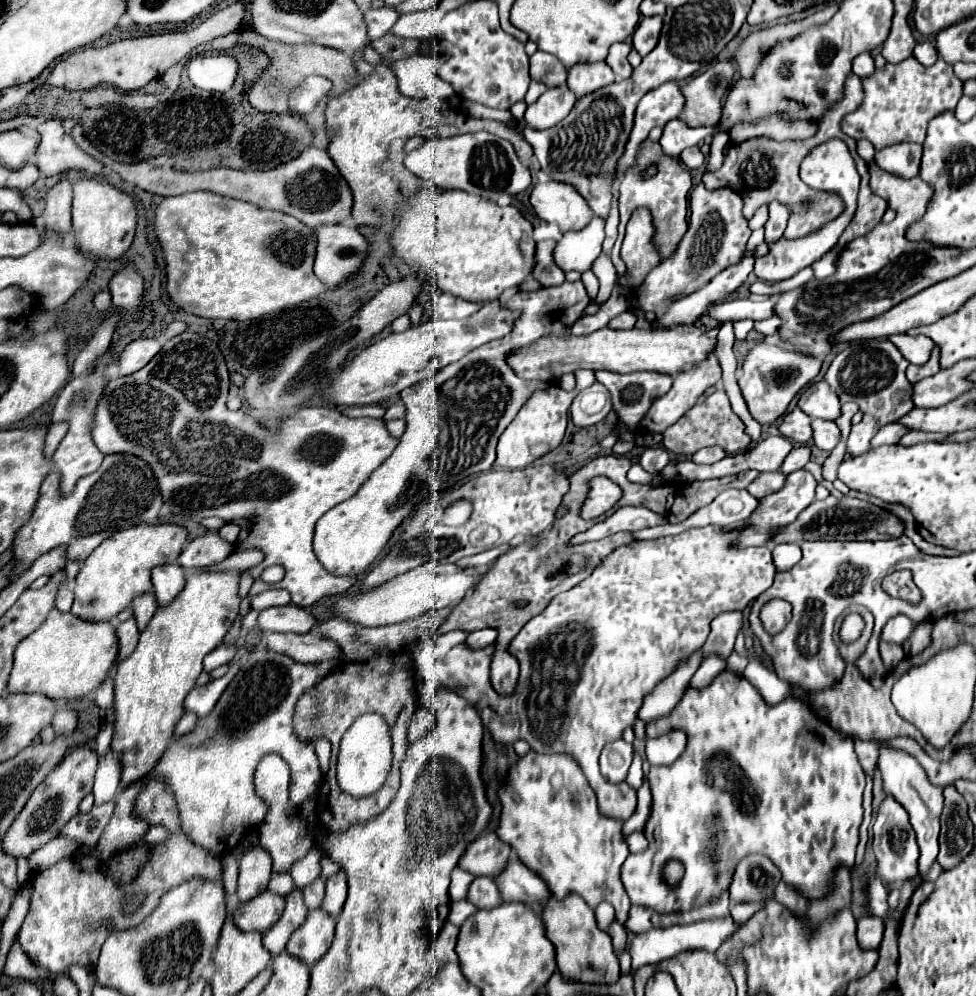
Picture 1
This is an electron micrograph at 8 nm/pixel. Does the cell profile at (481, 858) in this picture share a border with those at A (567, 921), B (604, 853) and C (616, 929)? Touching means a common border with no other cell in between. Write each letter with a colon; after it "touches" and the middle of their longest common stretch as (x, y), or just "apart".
A: apart
B: touches (504, 842)
C: apart

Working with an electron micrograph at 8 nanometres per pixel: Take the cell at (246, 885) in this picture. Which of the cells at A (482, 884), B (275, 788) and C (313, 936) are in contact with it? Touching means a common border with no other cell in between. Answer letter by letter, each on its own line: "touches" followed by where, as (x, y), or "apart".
A: apart
B: touches (268, 853)
C: apart

